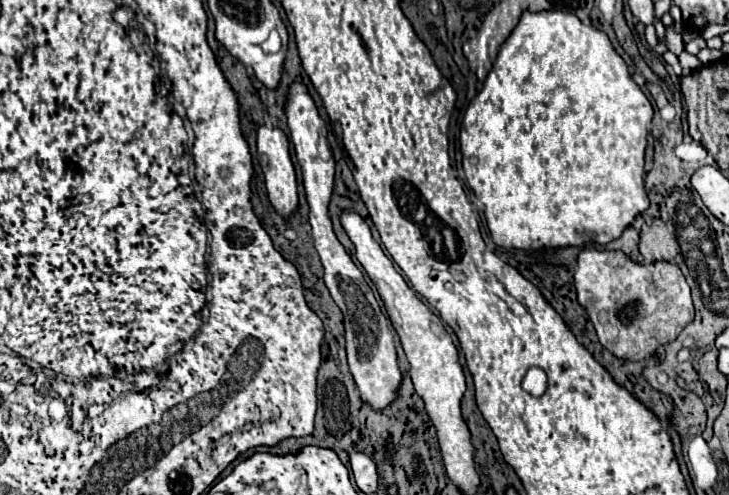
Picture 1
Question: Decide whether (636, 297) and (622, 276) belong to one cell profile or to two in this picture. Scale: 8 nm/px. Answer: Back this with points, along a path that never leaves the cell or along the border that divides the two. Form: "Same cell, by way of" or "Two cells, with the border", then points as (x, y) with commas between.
Same cell, by way of (635, 287)

